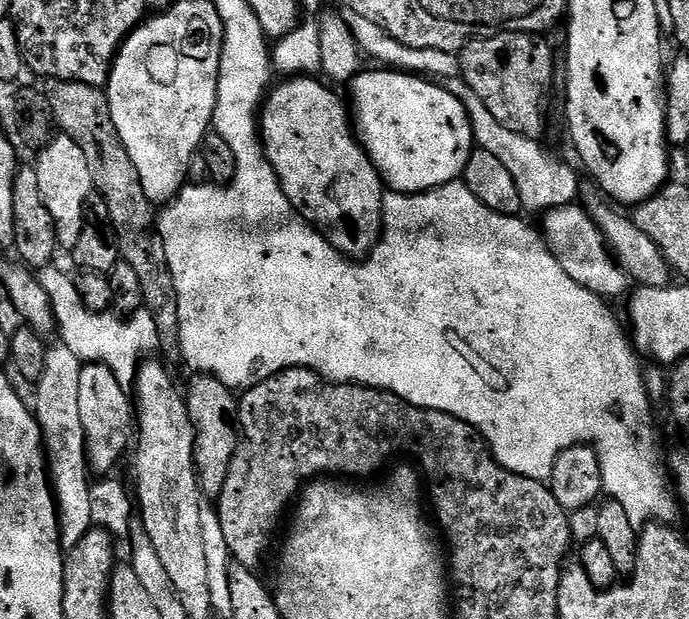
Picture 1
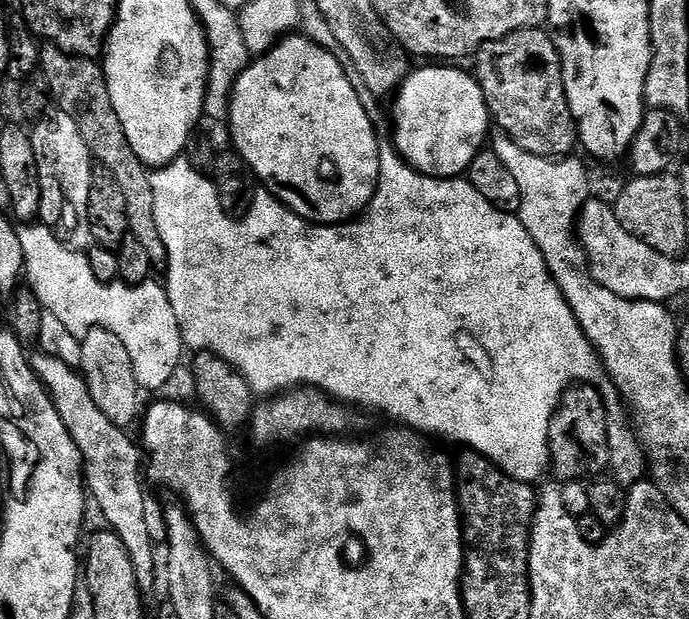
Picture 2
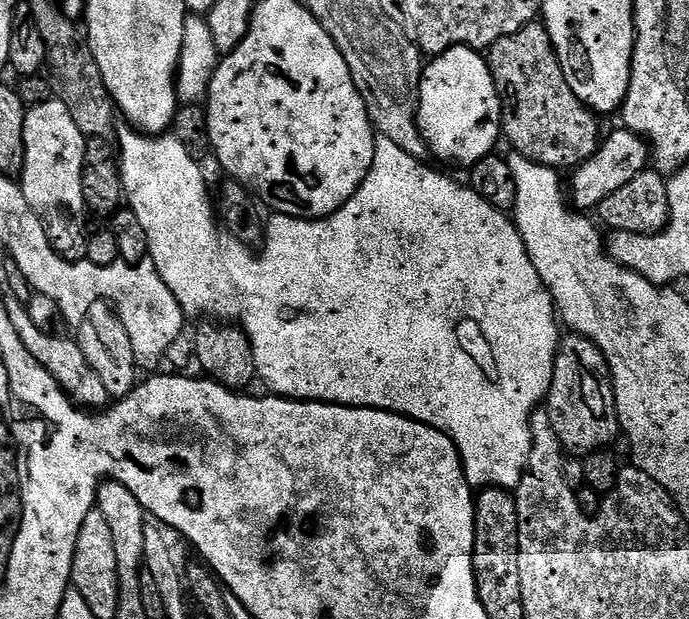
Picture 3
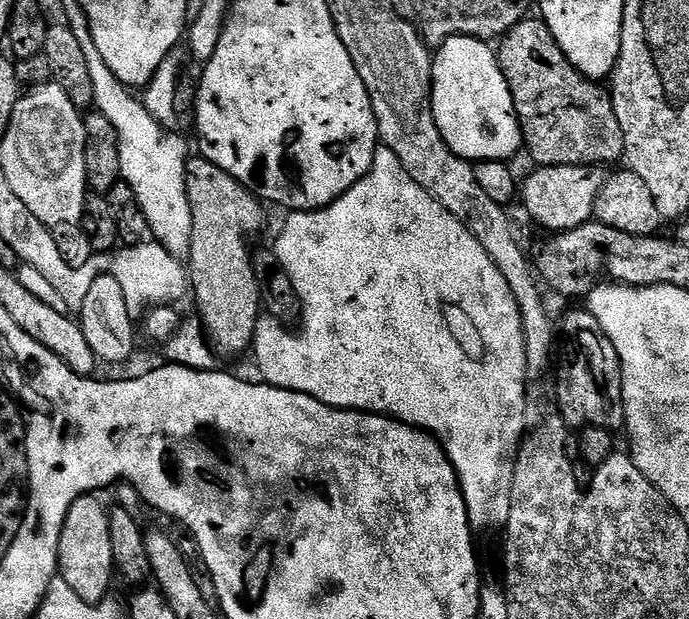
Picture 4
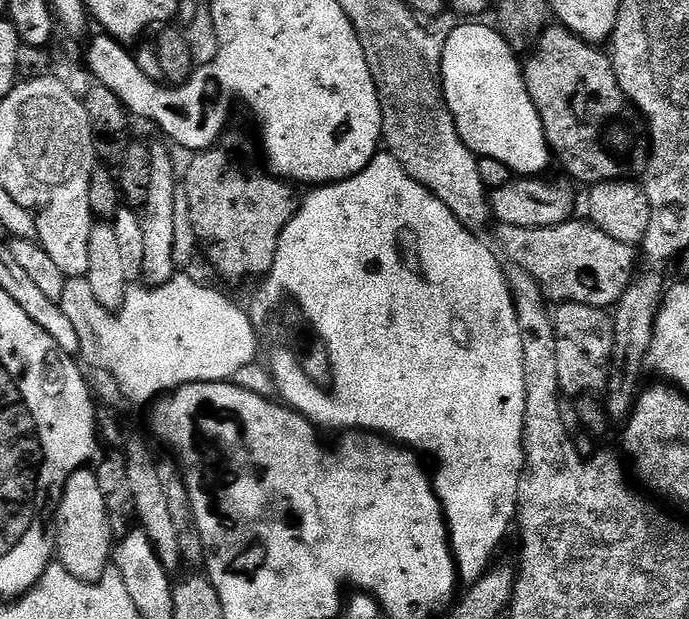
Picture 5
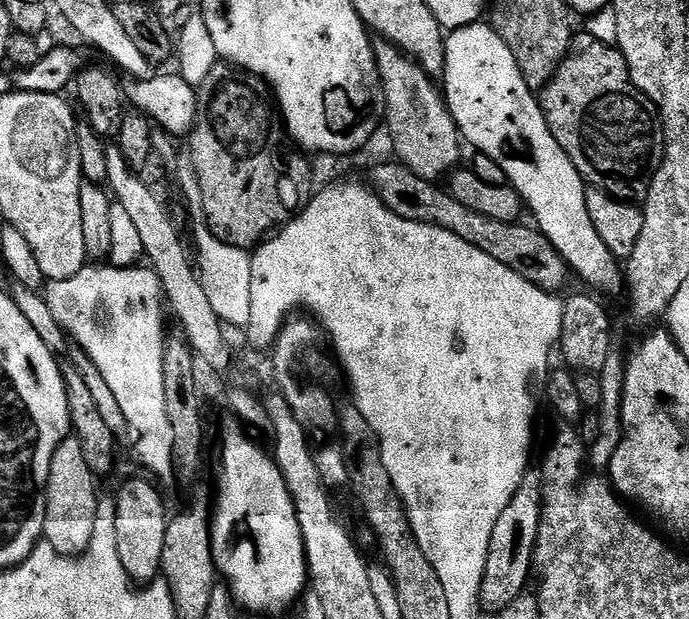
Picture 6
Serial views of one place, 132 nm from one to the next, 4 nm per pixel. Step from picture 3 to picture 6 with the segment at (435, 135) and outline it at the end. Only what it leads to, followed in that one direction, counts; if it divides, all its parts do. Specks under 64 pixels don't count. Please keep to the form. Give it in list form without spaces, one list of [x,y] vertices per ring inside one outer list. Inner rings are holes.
[[[477,22],[465,28],[452,28],[444,42],[444,53],[442,91],[461,137],[467,143],[469,140],[479,155],[494,158],[494,162],[502,166],[508,184],[516,189],[527,211],[528,208],[532,211],[535,227],[556,247],[565,264],[570,265],[573,260],[581,262],[583,244],[589,244],[587,247],[592,250],[600,244],[598,230],[594,230],[594,222],[590,222],[590,210],[586,210],[586,185],[572,166],[566,150],[562,150],[554,134],[549,133],[550,126],[540,108],[537,93],[526,84],[510,47],[493,30],[491,23]]]

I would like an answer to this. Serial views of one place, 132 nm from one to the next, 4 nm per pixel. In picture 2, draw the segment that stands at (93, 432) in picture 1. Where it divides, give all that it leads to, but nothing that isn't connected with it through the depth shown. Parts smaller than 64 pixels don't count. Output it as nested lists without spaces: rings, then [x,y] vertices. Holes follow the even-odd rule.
[[[92,328],[81,337],[81,342],[82,362],[78,368],[90,388],[91,398],[115,425],[130,427],[135,419],[136,421],[139,419],[142,410],[142,404],[140,408],[142,392],[137,384],[128,351],[117,336],[102,328]]]

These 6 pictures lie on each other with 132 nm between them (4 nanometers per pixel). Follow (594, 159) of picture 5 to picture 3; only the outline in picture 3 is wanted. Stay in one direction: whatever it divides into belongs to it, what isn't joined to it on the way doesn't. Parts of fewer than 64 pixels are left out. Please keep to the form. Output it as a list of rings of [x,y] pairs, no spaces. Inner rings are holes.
[[[543,23],[527,24],[509,36],[503,36],[492,47],[487,49],[488,69],[494,78],[494,86],[500,95],[500,111],[502,113],[502,136],[509,140],[511,151],[530,158],[547,168],[557,170],[574,170],[585,164],[602,143],[602,131],[597,113],[593,112],[570,90],[570,82],[566,82],[566,74],[562,74],[562,66],[556,57],[552,39]]]

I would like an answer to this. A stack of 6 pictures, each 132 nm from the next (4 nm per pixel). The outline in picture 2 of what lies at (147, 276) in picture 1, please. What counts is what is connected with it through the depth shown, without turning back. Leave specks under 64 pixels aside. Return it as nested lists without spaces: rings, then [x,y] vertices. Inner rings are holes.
[[[45,43],[40,50],[39,71],[44,72],[46,87],[58,103],[59,111],[74,118],[74,126],[82,134],[86,146],[99,163],[104,164],[113,174],[125,192],[126,218],[128,231],[134,238],[142,242],[153,265],[167,265],[168,255],[162,242],[162,234],[158,234],[158,222],[154,222],[154,190],[150,186],[152,172],[130,150],[130,142],[126,142],[126,130],[122,130],[122,122],[118,122],[118,114],[114,111],[114,102],[110,102],[110,90],[104,77],[104,69],[95,59],[86,56],[71,56],[59,43]]]

